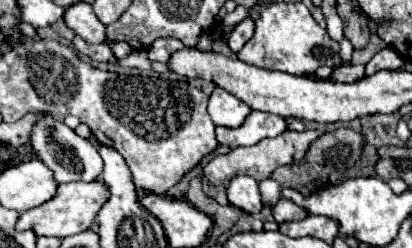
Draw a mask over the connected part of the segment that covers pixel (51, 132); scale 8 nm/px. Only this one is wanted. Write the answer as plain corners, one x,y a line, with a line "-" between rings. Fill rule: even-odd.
45,116
37,122
37,126
33,128
31,134
31,146
35,150
35,154
39,156
39,160
43,160
53,172
55,172
55,180
59,184
63,182
75,182
75,180
97,180
103,172
103,160
99,156
99,150
93,142
77,136
71,128
67,128
61,120
55,120
53,116

